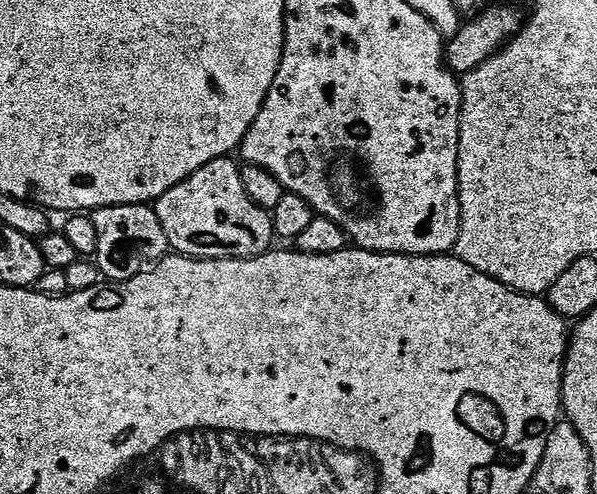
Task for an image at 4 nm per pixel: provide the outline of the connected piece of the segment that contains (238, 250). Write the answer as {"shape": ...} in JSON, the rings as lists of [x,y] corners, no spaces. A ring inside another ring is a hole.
{"shape":[[[232,157],[210,161],[210,165],[174,185],[174,189],[156,200],[154,206],[158,221],[162,221],[162,229],[166,229],[169,248],[175,254],[189,259],[253,259],[266,254],[274,243],[271,214],[246,197],[246,185],[242,185],[240,167]]]}

